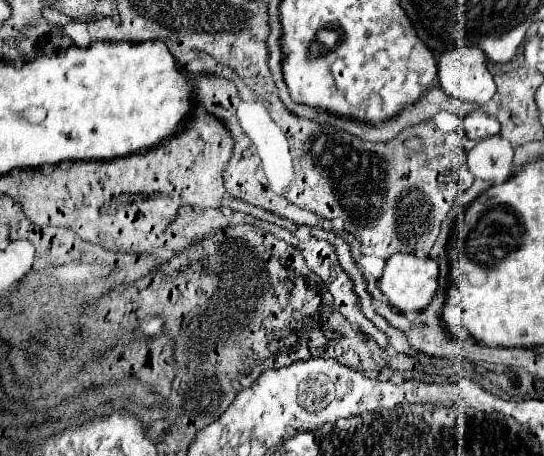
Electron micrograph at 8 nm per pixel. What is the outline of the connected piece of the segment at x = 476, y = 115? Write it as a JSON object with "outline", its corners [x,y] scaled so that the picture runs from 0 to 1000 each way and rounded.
{"outline":[[[873,241],[855,259],[855,289],[866,307],[910,298],[910,294],[917,294],[917,268],[906,263],[903,254],[895,254],[892,246]]]}

